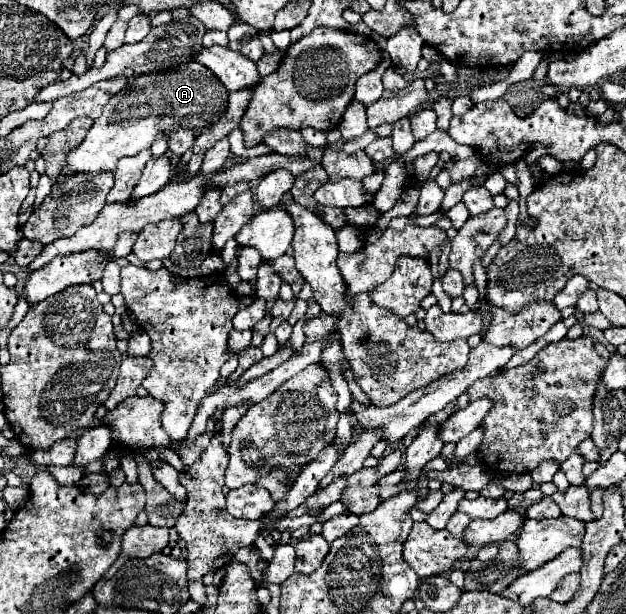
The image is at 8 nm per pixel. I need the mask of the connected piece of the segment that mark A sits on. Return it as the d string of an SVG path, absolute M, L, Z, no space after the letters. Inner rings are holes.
M198 62L182 64L166 72L142 74L104 106L98 120L94 120L84 142L76 146L68 156L58 176L58 184L70 174L102 174L114 172L120 158L134 156L138 150L150 148L158 132L170 134L176 128L190 128L196 136L210 128L226 112L228 90L222 82Z

